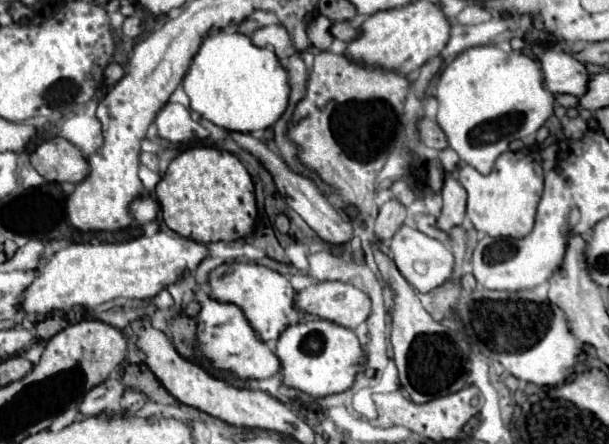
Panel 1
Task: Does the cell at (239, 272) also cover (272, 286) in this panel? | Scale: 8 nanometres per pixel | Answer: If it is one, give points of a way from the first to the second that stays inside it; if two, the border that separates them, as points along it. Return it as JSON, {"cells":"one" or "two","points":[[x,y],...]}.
{"cells":"one","points":[[247,276],[264,293]]}

